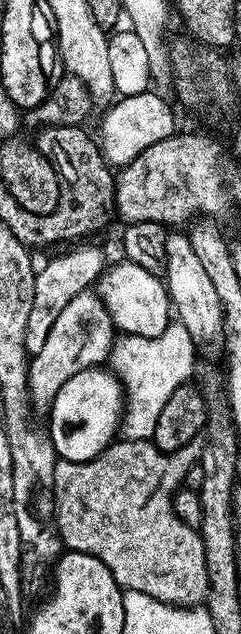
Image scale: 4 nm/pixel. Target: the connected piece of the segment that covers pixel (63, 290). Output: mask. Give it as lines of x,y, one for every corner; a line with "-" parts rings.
73,249
70,253
65,253
62,257
57,257
54,261
49,261
45,266
36,270
33,282
35,291
33,292
33,306
31,315
27,319
27,331
25,332
25,350
30,355
39,351
43,343
47,340
47,335
51,332
51,326
55,319
59,319
63,307
71,303
75,295
79,295
84,289
90,288
107,269
105,263
105,253
101,249

